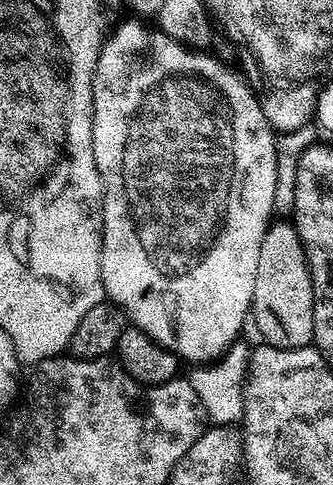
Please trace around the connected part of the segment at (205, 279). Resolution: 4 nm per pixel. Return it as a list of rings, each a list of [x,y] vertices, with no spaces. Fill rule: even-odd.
[[[127,22],[124,26],[119,26],[115,30],[115,35],[108,37],[103,43],[103,50],[99,53],[97,60],[97,68],[93,76],[93,116],[91,117],[91,128],[89,137],[91,139],[91,148],[95,167],[99,173],[99,179],[103,185],[103,201],[101,203],[101,241],[99,244],[99,279],[103,282],[103,293],[110,301],[114,303],[120,311],[125,315],[126,321],[130,323],[134,329],[140,330],[141,333],[147,335],[158,346],[170,351],[176,358],[184,363],[195,362],[191,364],[211,364],[220,359],[237,339],[244,333],[245,328],[239,325],[239,318],[248,321],[251,312],[251,301],[253,300],[253,284],[257,280],[257,264],[261,260],[261,241],[259,234],[265,236],[268,227],[272,225],[271,216],[276,213],[274,206],[274,190],[277,188],[277,164],[279,154],[275,150],[276,131],[271,129],[271,125],[267,123],[267,117],[263,111],[260,99],[255,99],[255,94],[230,70],[227,66],[222,66],[215,58],[210,58],[207,52],[192,52],[190,49],[184,48],[178,42],[172,42],[168,34],[164,34],[158,28],[146,30],[139,22]]]

